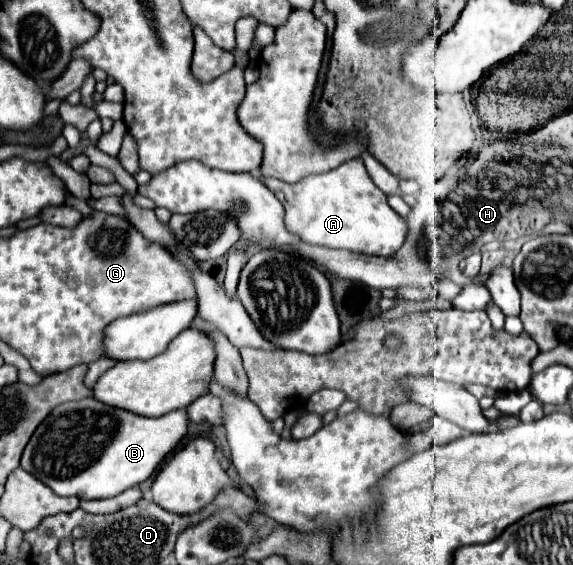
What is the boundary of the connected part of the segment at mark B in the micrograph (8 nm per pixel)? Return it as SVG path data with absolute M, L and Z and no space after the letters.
M94 398L60 404L32 434L30 442L24 448L20 466L28 474L36 476L42 484L48 484L48 488L52 488L60 496L76 496L80 500L112 498L148 480L156 472L164 456L186 436L188 432L186 424L188 424L186 410L174 410L160 418L146 418L136 416L132 412L124 412L120 408L106 406Z

